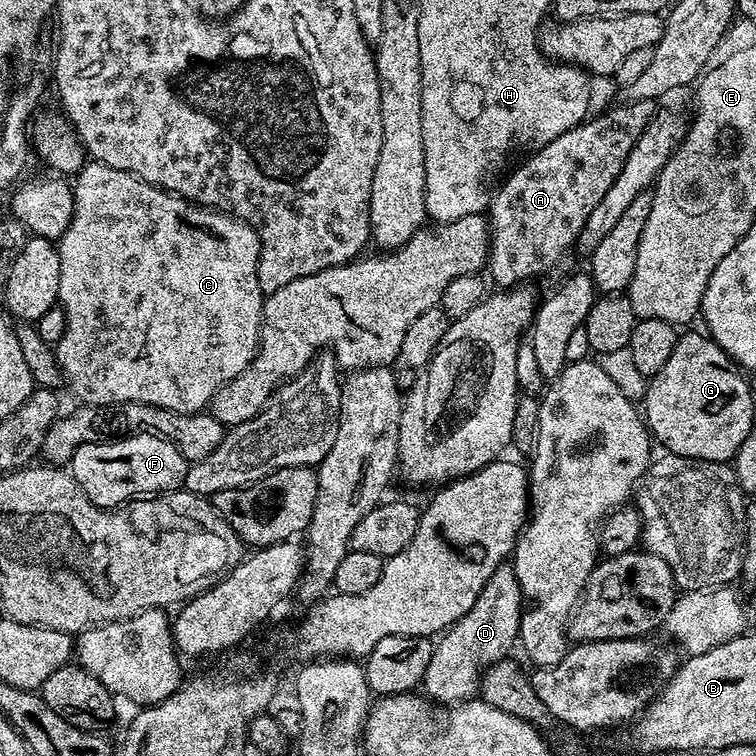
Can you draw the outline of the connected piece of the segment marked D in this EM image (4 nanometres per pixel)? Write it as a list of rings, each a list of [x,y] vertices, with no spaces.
[[[511,563],[500,564],[498,570],[490,574],[486,586],[482,586],[482,594],[478,594],[471,610],[435,641],[430,666],[426,666],[423,691],[444,706],[473,699],[479,693],[484,670],[505,659],[511,653],[508,651],[517,647],[520,613],[524,607],[516,571]]]

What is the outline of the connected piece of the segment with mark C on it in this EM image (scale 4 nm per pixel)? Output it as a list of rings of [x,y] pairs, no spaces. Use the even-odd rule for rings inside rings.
[[[89,159],[75,173],[72,184],[74,194],[74,218],[66,234],[58,242],[60,273],[58,274],[58,304],[64,310],[66,326],[62,338],[54,345],[56,364],[64,375],[64,384],[80,399],[84,406],[110,408],[114,404],[149,404],[178,414],[194,414],[205,411],[211,405],[214,394],[226,382],[238,378],[242,370],[252,365],[252,359],[260,351],[260,323],[264,317],[265,292],[258,286],[258,258],[260,239],[249,224],[236,220],[227,212],[202,208],[183,200],[174,192],[140,180],[131,172],[114,170],[102,162]]]

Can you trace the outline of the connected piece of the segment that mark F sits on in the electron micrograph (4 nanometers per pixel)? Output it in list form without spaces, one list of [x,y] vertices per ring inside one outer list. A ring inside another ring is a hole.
[[[150,432],[124,434],[119,438],[105,438],[99,442],[83,444],[72,455],[70,471],[91,504],[99,508],[115,509],[149,494],[175,492],[183,485],[190,467],[178,449]]]

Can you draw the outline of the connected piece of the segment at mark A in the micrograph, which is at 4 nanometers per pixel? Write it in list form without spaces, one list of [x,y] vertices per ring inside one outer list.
[[[655,100],[620,102],[617,108],[612,108],[601,116],[593,115],[577,128],[571,128],[566,134],[554,138],[554,142],[531,153],[521,168],[513,167],[507,173],[506,179],[495,189],[492,203],[486,212],[490,225],[486,272],[492,275],[496,286],[501,289],[515,288],[525,282],[532,282],[535,276],[550,271],[571,250],[572,244],[574,248],[579,241],[582,226],[586,226],[586,218],[590,218],[594,206],[602,202],[606,190],[610,190],[614,178],[618,178],[634,142],[638,142],[657,111],[658,104]]]

